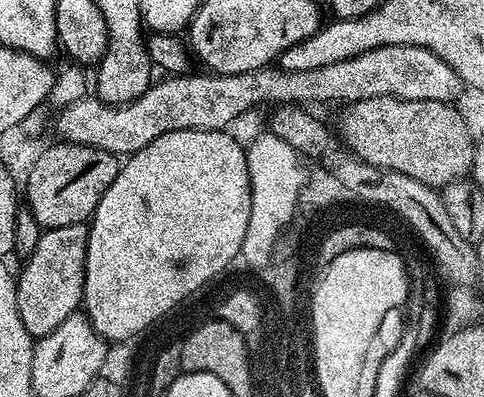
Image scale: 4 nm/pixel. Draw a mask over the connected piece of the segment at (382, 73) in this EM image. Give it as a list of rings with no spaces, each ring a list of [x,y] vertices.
[[[383,46],[378,47],[375,50],[366,51],[363,54],[359,54],[357,57],[347,58],[345,61],[339,61],[336,64],[321,66],[320,69],[307,69],[304,72],[293,73],[292,71],[281,70],[277,65],[269,67],[263,67],[261,70],[253,70],[249,73],[235,74],[235,75],[216,75],[214,73],[192,73],[189,75],[181,76],[168,76],[163,78],[164,80],[154,82],[150,89],[141,97],[133,100],[131,103],[112,105],[104,103],[97,97],[84,97],[78,99],[77,102],[70,103],[69,106],[62,108],[56,115],[58,115],[55,121],[55,129],[60,134],[58,135],[62,140],[70,143],[83,144],[87,146],[94,146],[107,152],[111,152],[118,157],[129,157],[149,145],[157,137],[164,135],[167,132],[173,131],[215,131],[224,130],[227,124],[233,122],[239,115],[251,110],[255,105],[261,105],[263,103],[271,102],[271,105],[280,104],[298,104],[298,105],[311,105],[309,103],[335,103],[337,101],[345,101],[344,103],[359,102],[361,100],[368,99],[373,96],[395,96],[398,99],[403,100],[435,100],[442,103],[454,102],[463,90],[463,82],[460,76],[452,69],[451,66],[443,59],[437,57],[435,53],[429,50],[427,47],[421,46]]]

